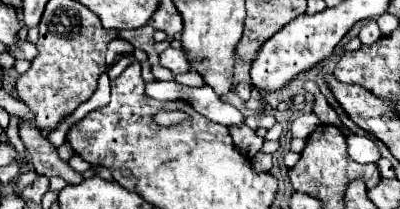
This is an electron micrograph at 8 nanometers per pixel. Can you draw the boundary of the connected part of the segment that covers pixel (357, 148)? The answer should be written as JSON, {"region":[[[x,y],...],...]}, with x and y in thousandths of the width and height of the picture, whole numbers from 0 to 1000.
{"region":[[[865,646],[865,694],[870,694],[870,742],[895,780],[940,780],[950,761],[950,722],[925,656]]]}

